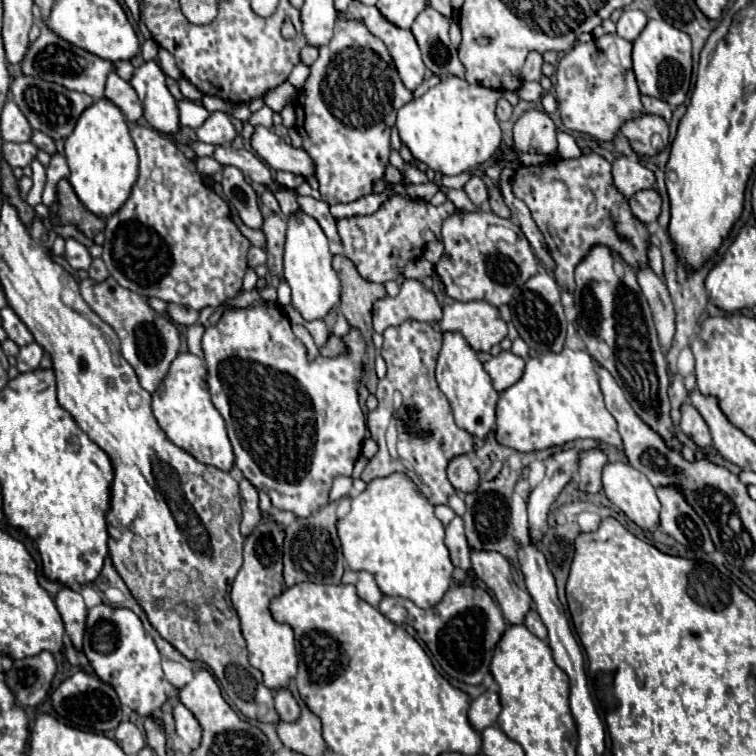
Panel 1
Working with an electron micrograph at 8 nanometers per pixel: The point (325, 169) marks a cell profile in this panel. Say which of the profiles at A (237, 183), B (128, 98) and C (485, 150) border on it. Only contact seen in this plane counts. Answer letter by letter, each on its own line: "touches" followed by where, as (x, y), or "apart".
A: apart
B: apart
C: touches (399, 109)

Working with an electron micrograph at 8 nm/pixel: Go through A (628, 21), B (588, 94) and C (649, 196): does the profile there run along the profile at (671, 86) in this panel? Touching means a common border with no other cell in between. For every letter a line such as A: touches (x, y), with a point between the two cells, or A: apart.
A: touches (641, 31)
B: touches (633, 70)
C: apart

